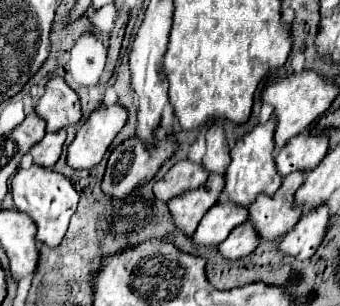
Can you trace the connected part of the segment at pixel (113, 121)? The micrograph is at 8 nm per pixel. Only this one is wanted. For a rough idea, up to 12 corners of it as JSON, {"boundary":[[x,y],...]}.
{"boundary":[[122,105],[96,109],[68,145],[72,169],[96,167],[126,123]]}

